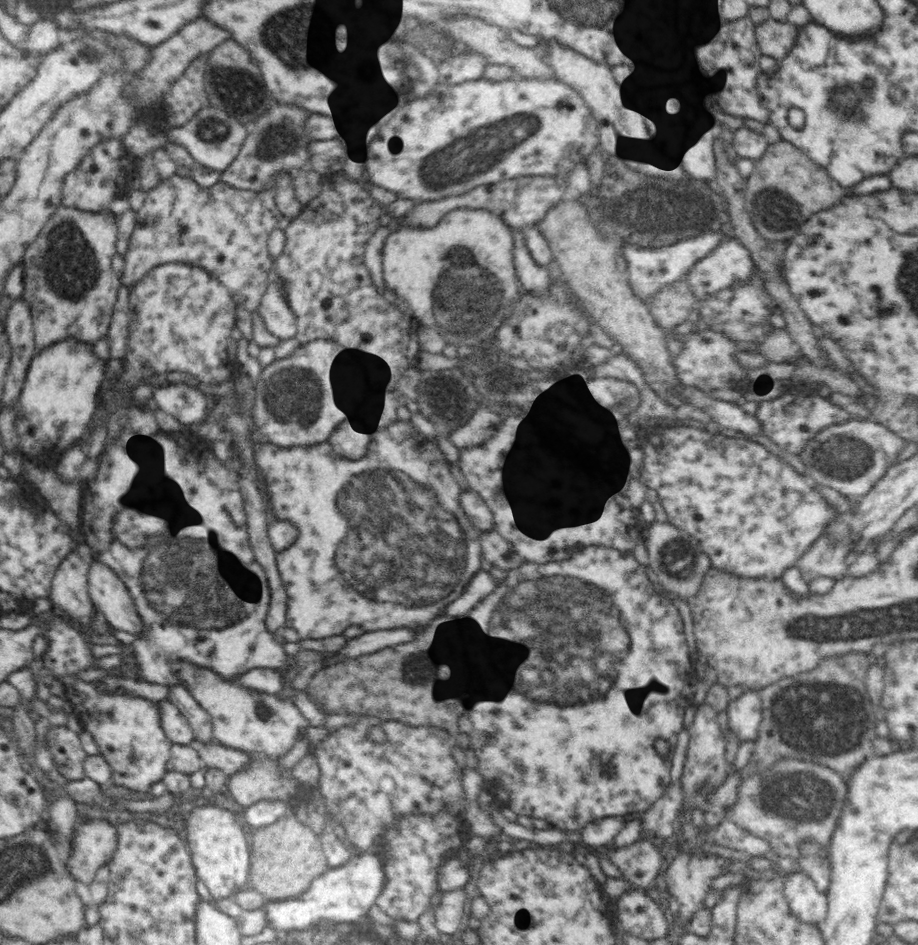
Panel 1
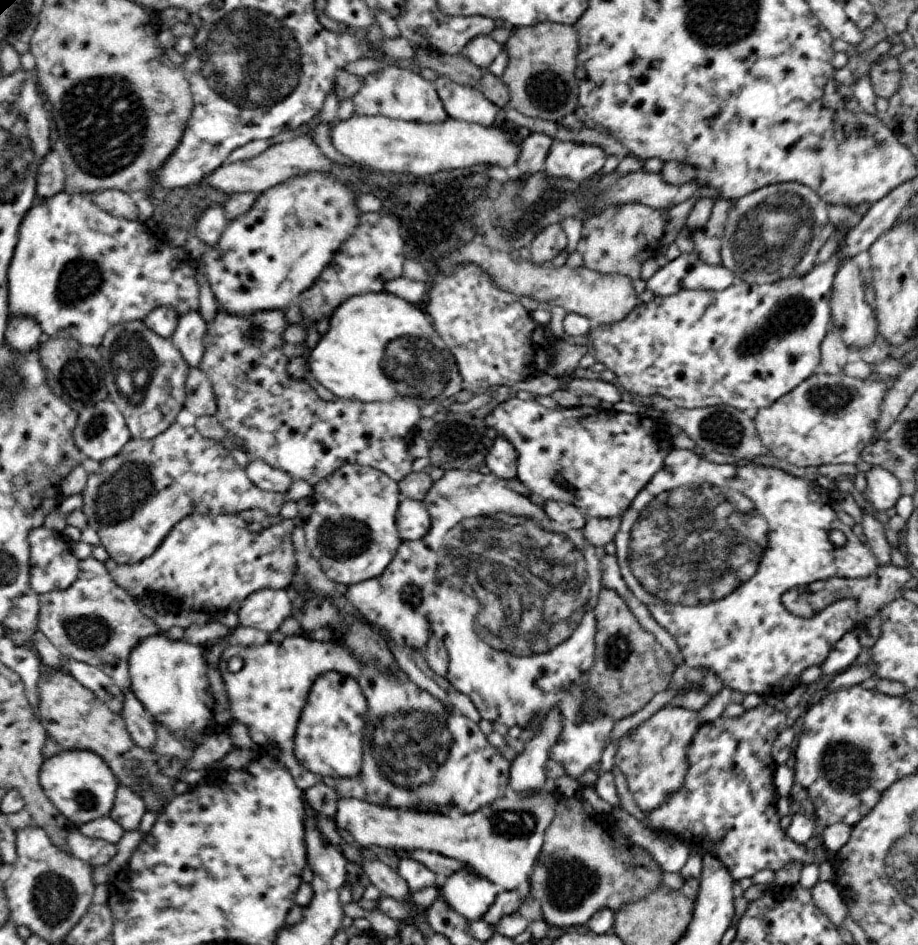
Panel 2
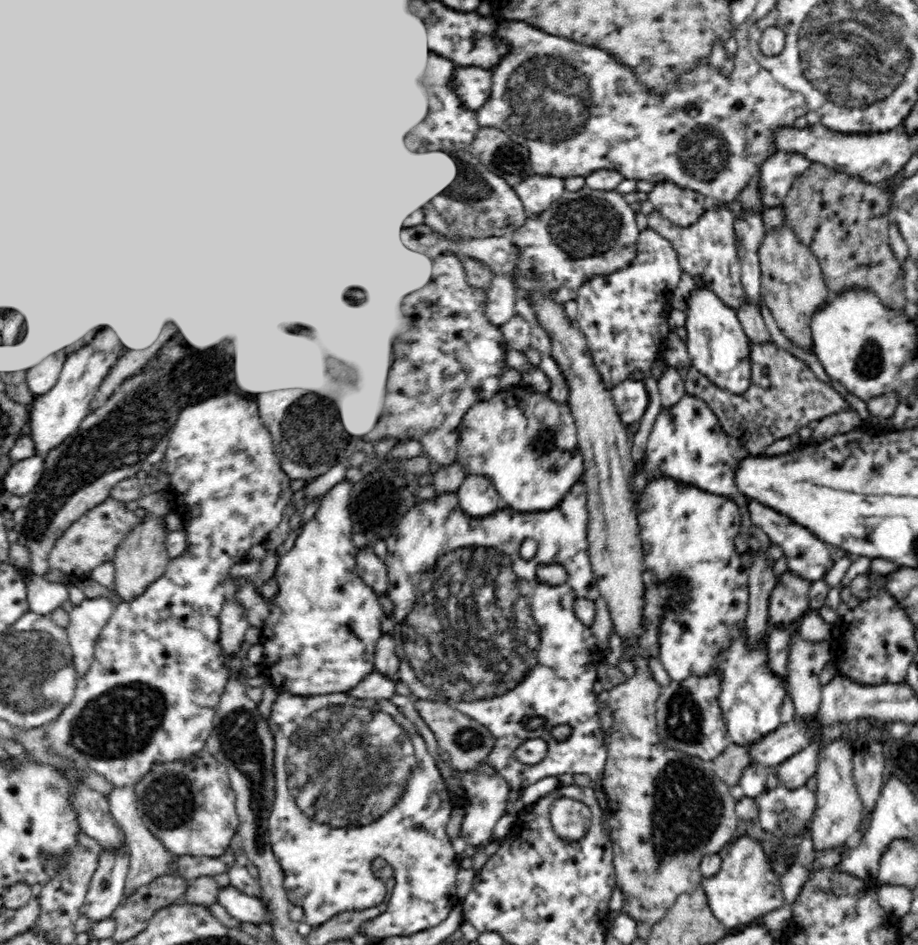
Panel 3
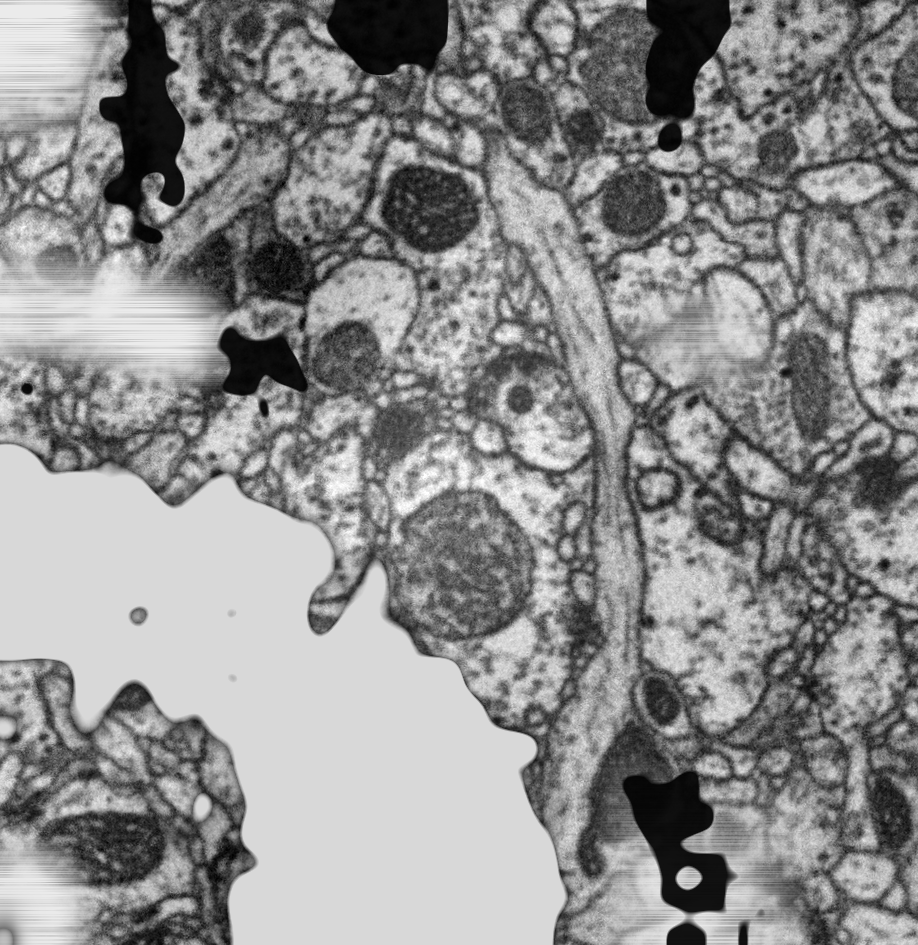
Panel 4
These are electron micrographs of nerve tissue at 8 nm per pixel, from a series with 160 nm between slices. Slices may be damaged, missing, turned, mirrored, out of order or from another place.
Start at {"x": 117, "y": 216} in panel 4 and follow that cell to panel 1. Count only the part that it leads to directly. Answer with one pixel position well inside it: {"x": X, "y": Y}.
{"x": 698, "y": 158}

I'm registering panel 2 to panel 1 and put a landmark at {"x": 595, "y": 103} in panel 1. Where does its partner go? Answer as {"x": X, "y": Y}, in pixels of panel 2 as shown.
{"x": 343, "y": 145}

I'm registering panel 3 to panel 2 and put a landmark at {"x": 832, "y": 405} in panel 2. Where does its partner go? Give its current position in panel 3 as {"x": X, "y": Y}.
{"x": 159, "y": 813}

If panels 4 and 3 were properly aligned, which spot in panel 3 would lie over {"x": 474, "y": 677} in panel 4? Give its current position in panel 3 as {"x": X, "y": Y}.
{"x": 512, "y": 733}

